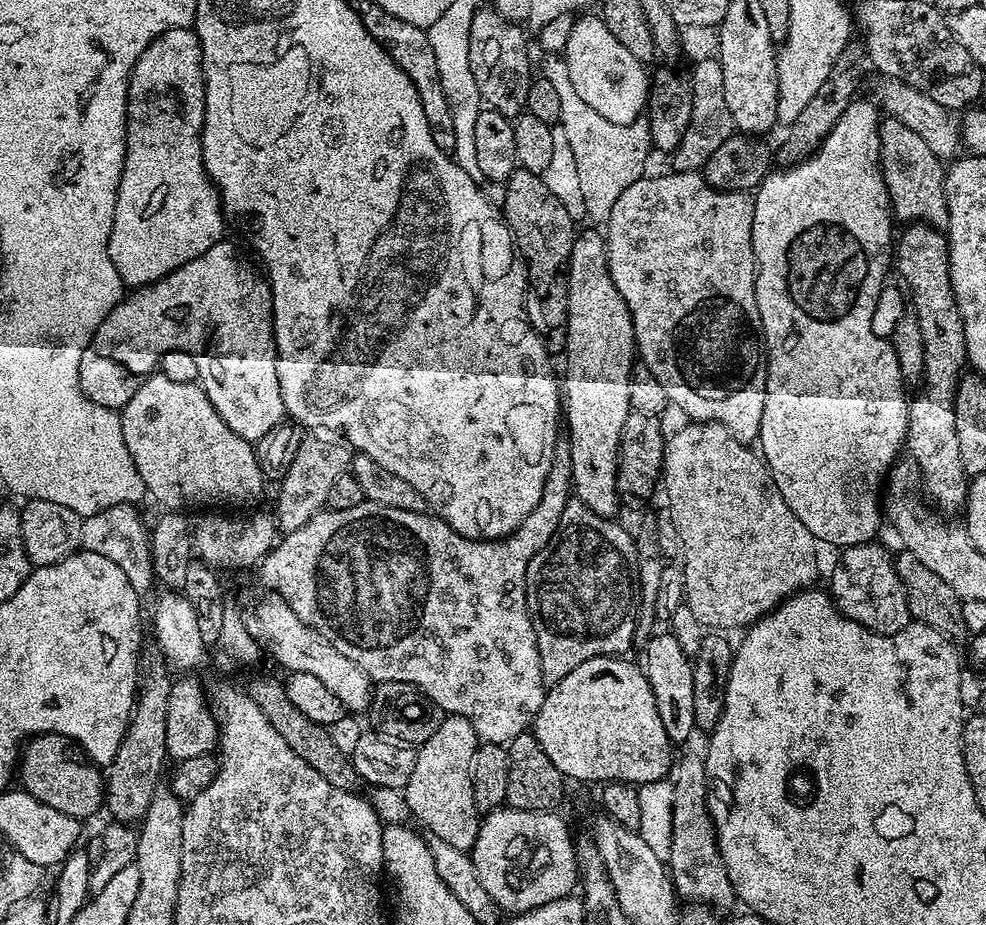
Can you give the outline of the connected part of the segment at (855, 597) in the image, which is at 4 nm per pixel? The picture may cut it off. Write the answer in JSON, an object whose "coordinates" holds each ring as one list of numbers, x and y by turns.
{"coordinates":[[869,542,859,544,853,548,845,548,839,553,840,561,832,568,832,588,830,595,832,603,836,605,837,610,846,618,866,626,870,631,877,632,883,636,898,634,907,624,913,623,910,614,910,606,906,602,904,588,900,585,900,579,896,573,896,565,890,559,888,552,884,548,879,548,879,543]]}

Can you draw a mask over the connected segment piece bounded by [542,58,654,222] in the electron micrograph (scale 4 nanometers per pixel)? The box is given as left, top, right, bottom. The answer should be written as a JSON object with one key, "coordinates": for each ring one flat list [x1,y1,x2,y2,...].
{"coordinates":[[548,58,542,76,554,85,558,93,558,102,562,106,558,128,563,138,570,142,571,153,578,166,586,217,589,221,606,222,610,218,610,210,614,210,614,202,618,202,618,194,645,175,644,163,648,160,648,151,654,148,652,134,643,119,632,124,609,122,598,114,598,110,586,106,574,91,570,70,566,70,566,62,562,58]]}

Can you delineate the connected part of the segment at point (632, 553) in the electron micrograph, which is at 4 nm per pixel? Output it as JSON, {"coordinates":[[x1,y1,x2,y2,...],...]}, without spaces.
{"coordinates":[[572,498,569,499,566,510,562,510,562,522,558,522,558,530,554,530,554,538,530,558,530,566,526,566,526,606,534,626,534,634,538,642,538,658,542,666,542,678,545,685,551,686,557,684,570,670,575,670,577,666,582,666,582,662,590,662,590,658,599,656,620,656,636,640,636,609,637,609,637,592,639,591,639,560,636,553,636,541,633,533,627,532,620,524,615,524,615,519,607,516,594,514,590,506,586,506,582,501]]}

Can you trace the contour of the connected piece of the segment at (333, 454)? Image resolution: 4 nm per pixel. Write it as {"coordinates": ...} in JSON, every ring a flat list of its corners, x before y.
{"coordinates":[[312,434,309,438,301,439,298,454,294,454,294,462,290,462,290,470,279,481,280,493,276,496,274,515,276,523,285,533,294,532,306,526,316,512,327,505,330,498,330,486,338,479,338,474,349,471,352,466,353,449,347,443,336,438,319,440,319,435]]}

